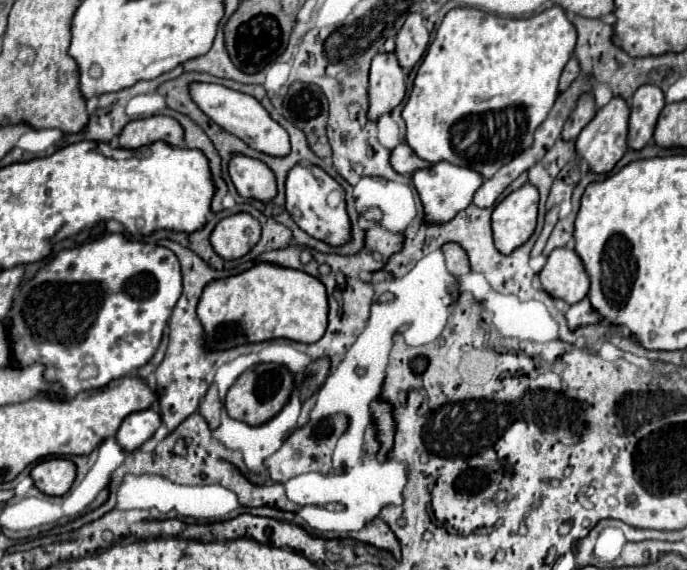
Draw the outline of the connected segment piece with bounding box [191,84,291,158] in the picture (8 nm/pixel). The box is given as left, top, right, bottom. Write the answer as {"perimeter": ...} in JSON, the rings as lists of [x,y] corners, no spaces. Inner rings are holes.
{"perimeter":[[[193,84],[191,98],[213,122],[217,122],[221,128],[235,134],[243,142],[247,142],[253,150],[265,152],[265,154],[275,156],[275,158],[283,158],[285,154],[289,154],[291,146],[289,146],[287,130],[281,124],[277,124],[269,116],[269,112],[253,96],[229,90],[229,88],[219,86],[219,84]]]}

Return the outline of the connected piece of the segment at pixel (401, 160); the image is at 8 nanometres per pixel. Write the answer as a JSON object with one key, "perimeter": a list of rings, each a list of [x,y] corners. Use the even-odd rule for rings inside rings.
{"perimeter":[[[399,144],[397,148],[393,148],[391,166],[399,174],[413,174],[421,168],[429,168],[431,162],[425,162],[423,158],[419,158],[407,144]]]}

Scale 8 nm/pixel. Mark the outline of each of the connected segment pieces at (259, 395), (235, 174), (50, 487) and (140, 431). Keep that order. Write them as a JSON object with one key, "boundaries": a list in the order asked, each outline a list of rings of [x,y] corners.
{"boundaries":[[[[261,362],[245,370],[237,378],[237,382],[229,388],[227,398],[225,398],[225,408],[231,418],[247,422],[251,426],[259,426],[281,412],[281,408],[287,404],[293,390],[295,390],[295,378],[285,366],[273,364],[273,362]]],[[[235,156],[229,162],[229,176],[243,198],[271,202],[277,196],[277,184],[273,172],[261,160]]],[[[49,458],[31,470],[33,484],[47,496],[63,496],[75,480],[75,464],[67,458]]],[[[153,408],[133,412],[121,422],[117,432],[117,442],[121,444],[123,450],[133,452],[141,448],[141,444],[155,434],[159,424],[161,424],[161,416]]]]}

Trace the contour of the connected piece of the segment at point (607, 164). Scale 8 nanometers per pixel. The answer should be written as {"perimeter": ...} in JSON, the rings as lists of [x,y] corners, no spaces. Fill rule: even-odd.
{"perimeter":[[[613,96],[609,104],[597,110],[595,118],[581,130],[579,138],[575,140],[577,154],[587,160],[589,168],[597,174],[607,174],[613,170],[613,166],[623,158],[627,150],[627,128],[629,128],[629,106],[623,98]]]}

